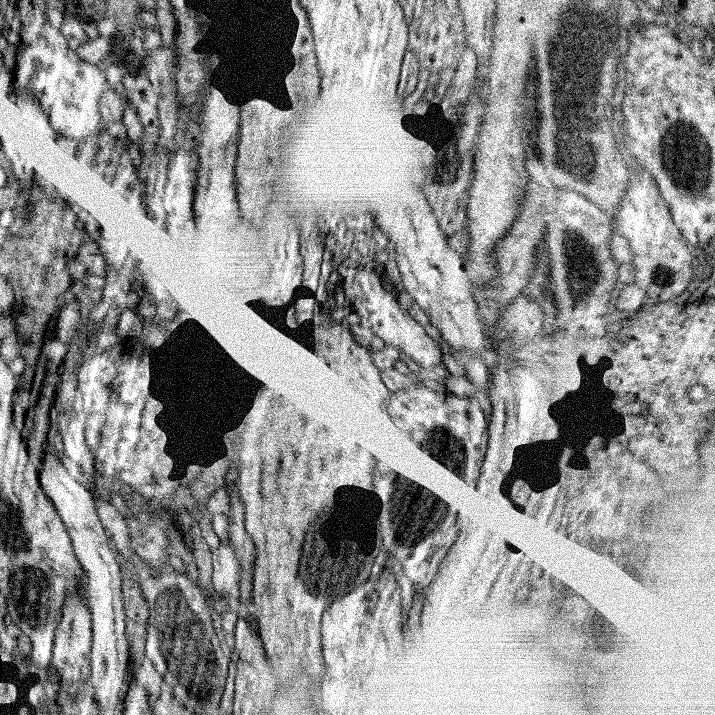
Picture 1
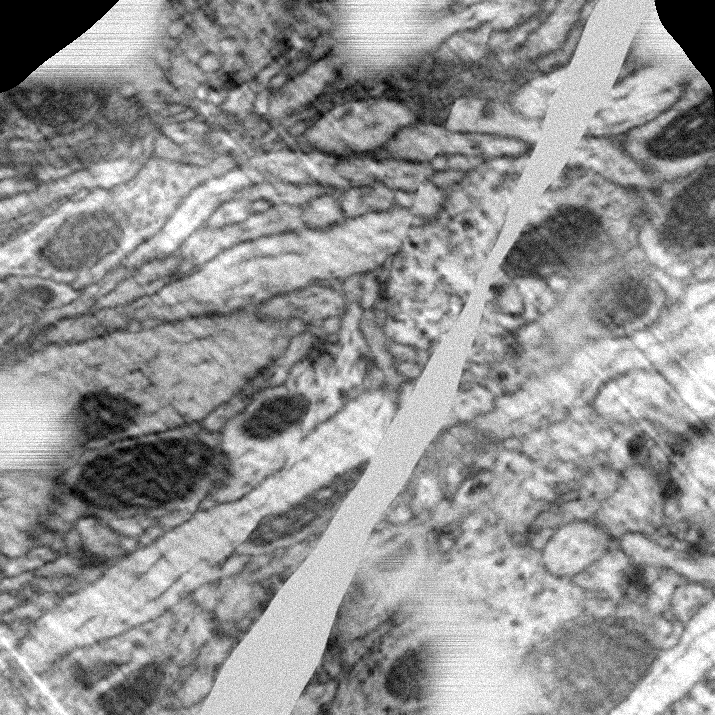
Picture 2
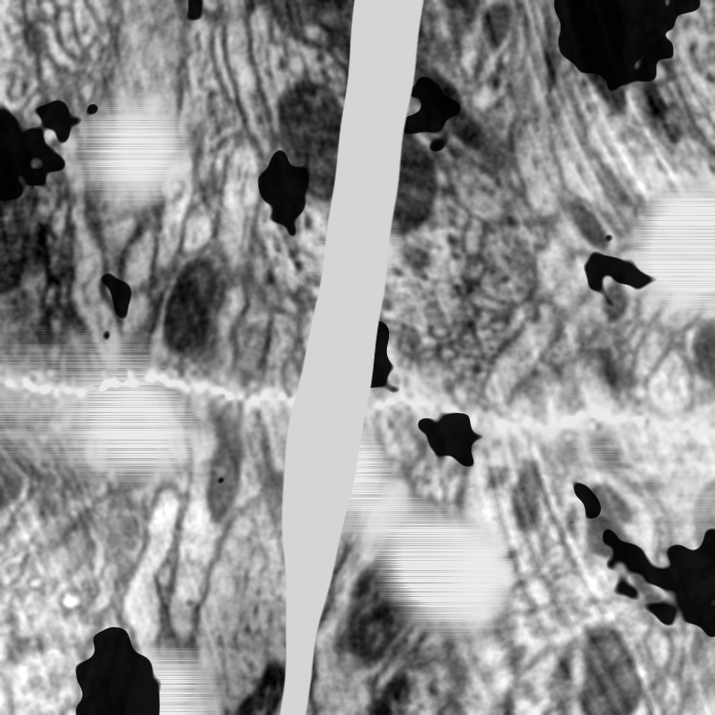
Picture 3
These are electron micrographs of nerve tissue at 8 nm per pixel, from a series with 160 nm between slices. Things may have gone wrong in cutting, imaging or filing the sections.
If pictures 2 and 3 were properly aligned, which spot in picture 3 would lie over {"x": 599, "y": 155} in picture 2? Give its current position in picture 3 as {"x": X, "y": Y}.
{"x": 256, "y": 56}

